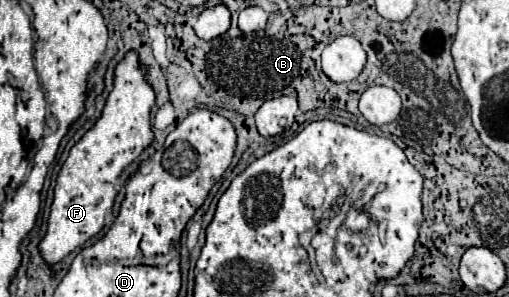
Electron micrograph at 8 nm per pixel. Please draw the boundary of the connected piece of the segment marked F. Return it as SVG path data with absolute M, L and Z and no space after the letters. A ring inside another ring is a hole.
M129 50L115 66L113 90L107 96L101 116L95 120L93 128L87 130L83 138L71 148L65 164L59 170L47 220L47 232L39 242L39 254L49 266L61 262L67 254L101 232L105 216L113 210L113 202L117 196L115 184L121 172L133 160L137 160L141 152L153 142L153 104L155 90L147 82L147 76L139 62L139 54L135 50Z

